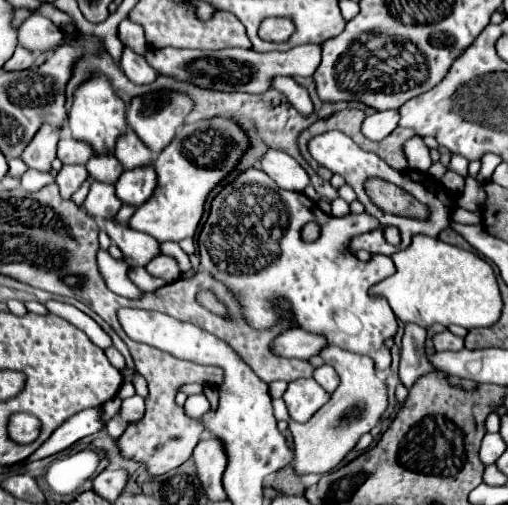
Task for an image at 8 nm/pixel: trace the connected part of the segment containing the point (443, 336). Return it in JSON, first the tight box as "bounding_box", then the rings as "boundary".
{"bounding_box":[433,331,463,351],"boundary":[[[443,331],[443,333],[435,335],[433,343],[435,343],[437,351],[459,351],[459,349],[463,349],[463,339],[455,337],[451,331]]]}

